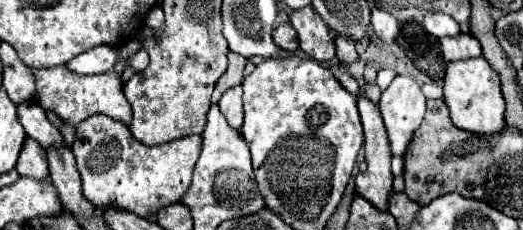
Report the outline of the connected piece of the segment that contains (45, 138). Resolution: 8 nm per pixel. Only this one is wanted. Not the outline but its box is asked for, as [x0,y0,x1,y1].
[18,100,64,148]

